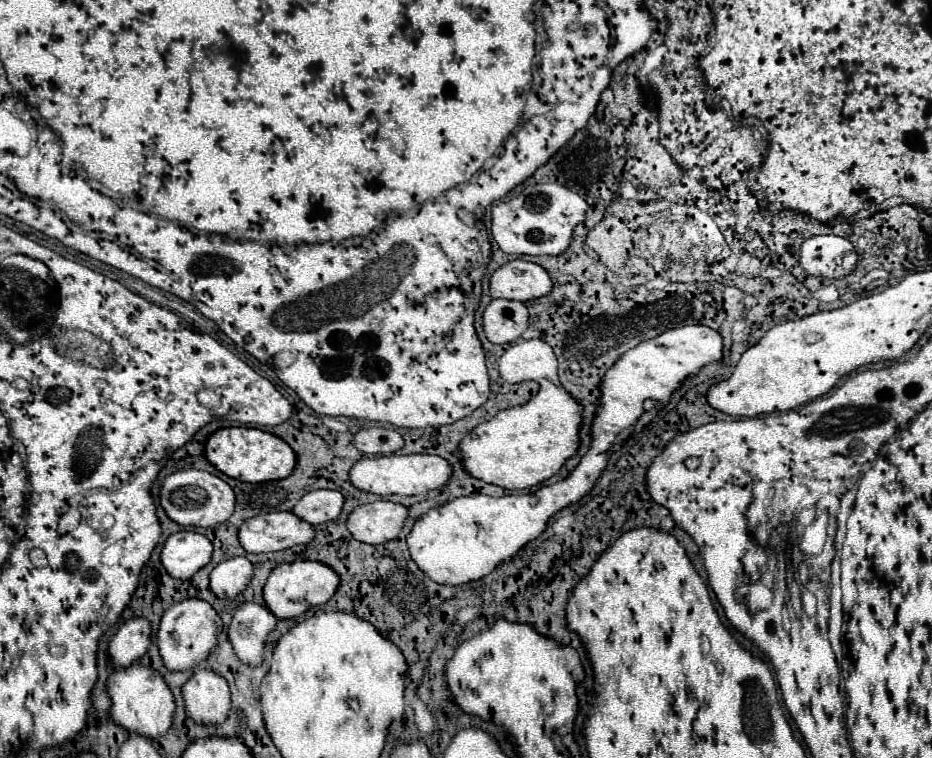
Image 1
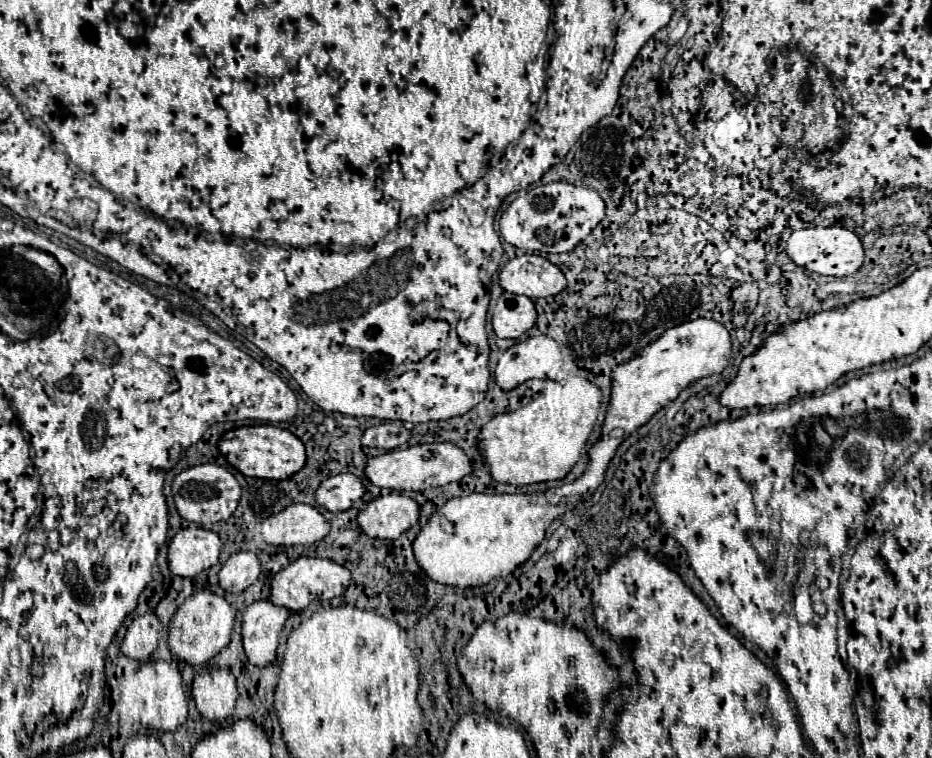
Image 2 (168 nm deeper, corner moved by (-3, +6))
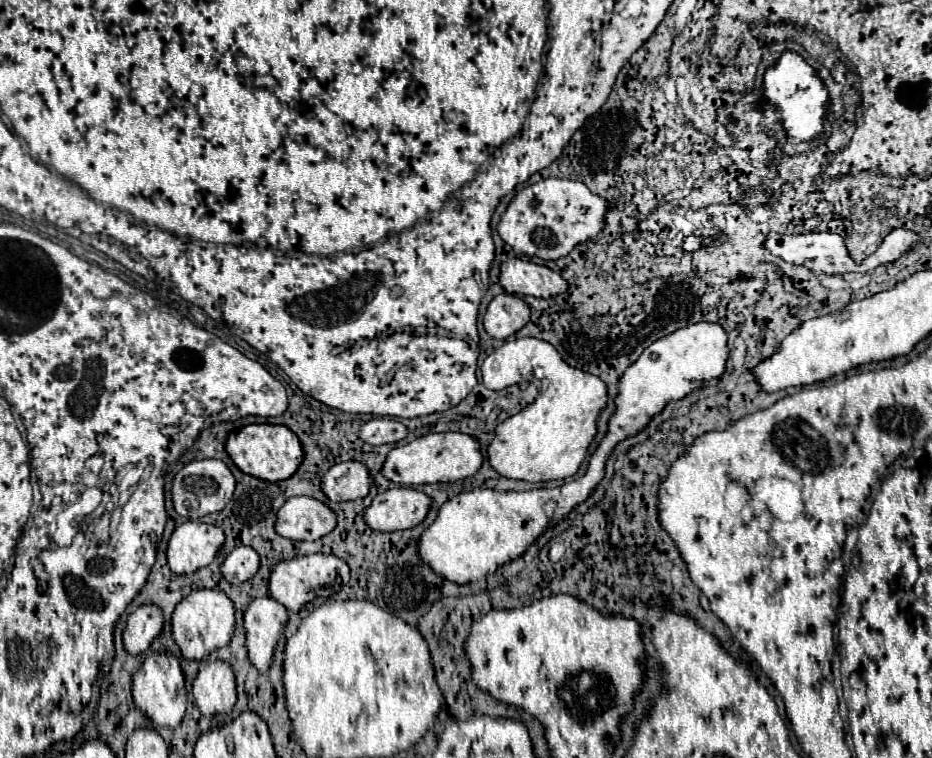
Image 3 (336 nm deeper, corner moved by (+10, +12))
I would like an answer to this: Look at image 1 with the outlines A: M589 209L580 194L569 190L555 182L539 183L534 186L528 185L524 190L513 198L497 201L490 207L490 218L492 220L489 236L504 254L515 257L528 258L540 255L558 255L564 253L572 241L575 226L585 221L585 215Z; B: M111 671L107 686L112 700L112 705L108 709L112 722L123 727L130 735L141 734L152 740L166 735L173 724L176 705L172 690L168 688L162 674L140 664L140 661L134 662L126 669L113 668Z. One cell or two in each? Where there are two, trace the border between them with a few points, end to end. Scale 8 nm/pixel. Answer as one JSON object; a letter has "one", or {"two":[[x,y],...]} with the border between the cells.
{"A":"one","B":"one"}

